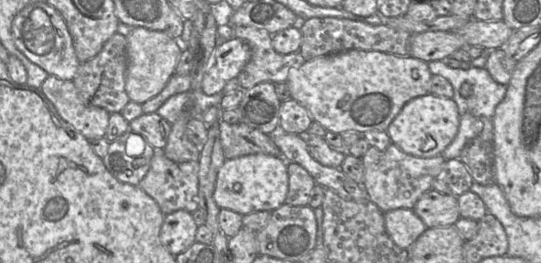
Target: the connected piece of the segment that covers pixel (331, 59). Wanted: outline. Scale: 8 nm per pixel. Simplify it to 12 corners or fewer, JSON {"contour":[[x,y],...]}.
{"contour":[[352,49],[292,70],[327,131],[386,131],[428,62]]}

